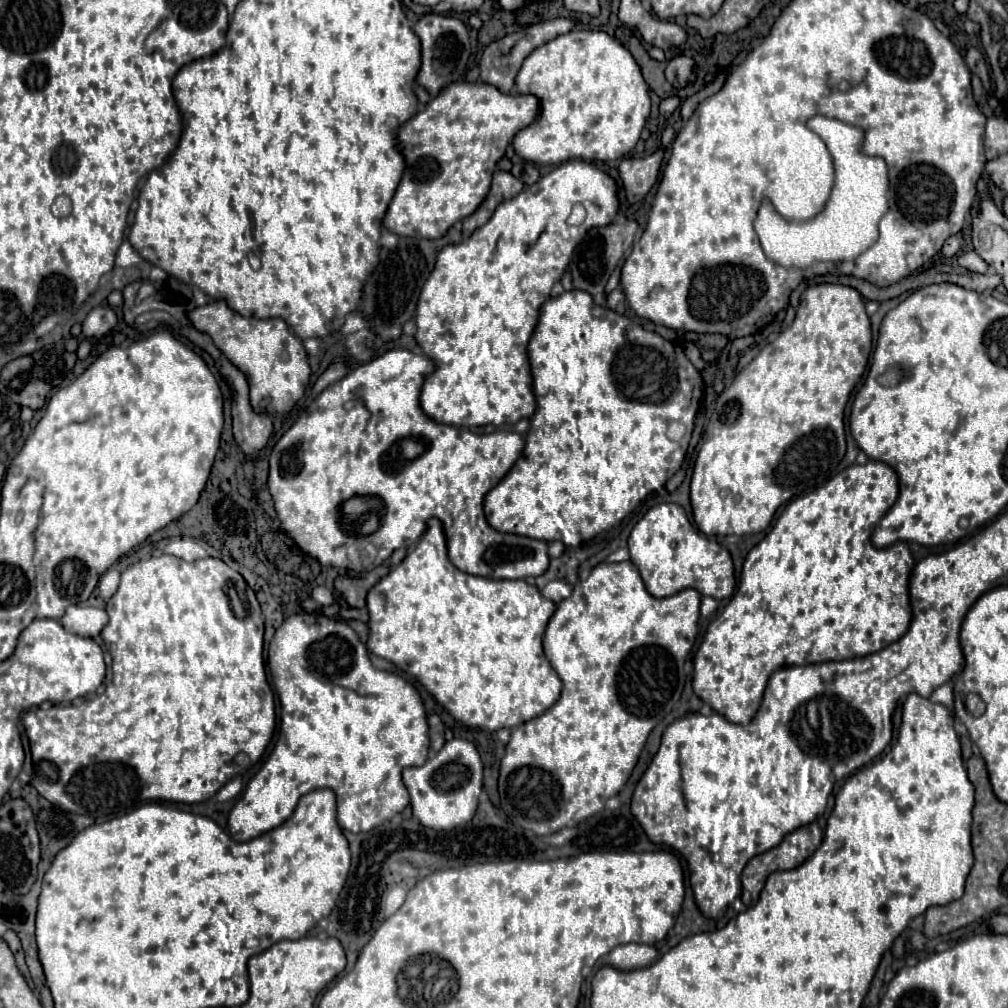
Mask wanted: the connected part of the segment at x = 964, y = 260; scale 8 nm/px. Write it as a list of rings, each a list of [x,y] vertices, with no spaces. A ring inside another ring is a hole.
[[[975,250],[963,252],[963,254],[957,258],[957,264],[963,266],[963,268],[967,268],[967,270],[971,270],[971,272],[981,272],[981,274],[989,272],[987,262],[983,262],[983,258],[979,258],[979,254],[977,254]]]

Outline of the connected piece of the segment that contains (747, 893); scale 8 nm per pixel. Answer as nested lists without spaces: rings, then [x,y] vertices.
[[[813,822],[813,824],[801,826],[801,828],[793,830],[791,834],[787,834],[787,838],[783,838],[783,842],[781,842],[779,846],[767,850],[767,852],[763,852],[763,854],[759,854],[759,856],[755,856],[755,858],[751,858],[751,860],[747,862],[743,874],[741,874],[741,886],[743,886],[743,890],[741,890],[741,900],[743,900],[743,904],[745,904],[745,906],[753,906],[753,904],[759,900],[759,892],[763,890],[763,884],[765,884],[765,880],[767,880],[767,876],[769,876],[771,872],[775,872],[775,870],[791,870],[791,868],[803,864],[803,862],[819,848],[821,840],[823,840],[823,832],[821,832],[821,828]]]

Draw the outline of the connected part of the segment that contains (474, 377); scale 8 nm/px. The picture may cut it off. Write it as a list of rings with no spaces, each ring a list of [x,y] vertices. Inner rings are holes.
[[[567,160],[567,162],[559,164],[557,168],[553,168],[549,174],[541,176],[533,186],[527,186],[515,198],[509,198],[507,202],[501,202],[495,208],[493,216],[487,220],[487,224],[483,224],[481,228],[477,228],[469,236],[467,242],[445,246],[437,254],[435,270],[431,270],[427,282],[423,284],[423,290],[421,290],[419,302],[417,302],[417,310],[415,310],[415,324],[417,324],[415,340],[423,348],[423,352],[433,360],[433,364],[437,366],[433,370],[433,374],[425,378],[423,388],[421,388],[421,396],[419,396],[419,404],[421,404],[421,410],[425,412],[425,416],[429,416],[431,420],[435,420],[439,424],[449,424],[449,426],[485,426],[492,424],[496,427],[500,427],[501,424],[515,424],[521,418],[531,418],[531,414],[535,412],[535,396],[533,396],[533,390],[531,390],[531,370],[529,370],[529,362],[527,362],[527,342],[529,342],[529,338],[531,338],[531,334],[535,330],[535,324],[537,324],[537,318],[539,318],[539,308],[549,298],[549,292],[551,292],[553,284],[567,270],[571,254],[573,254],[575,246],[583,240],[585,232],[591,226],[605,226],[605,224],[609,224],[613,220],[613,216],[617,214],[617,210],[619,210],[619,200],[617,200],[617,186],[615,186],[613,178],[609,178],[599,168],[595,168],[593,164],[587,164],[583,160]],[[577,202],[585,206],[587,218],[579,226],[569,226],[567,224],[567,216],[571,214],[571,208]]]

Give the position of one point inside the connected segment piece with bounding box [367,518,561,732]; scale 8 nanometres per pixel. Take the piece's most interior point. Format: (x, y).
(475, 643)

